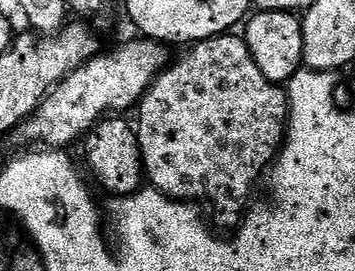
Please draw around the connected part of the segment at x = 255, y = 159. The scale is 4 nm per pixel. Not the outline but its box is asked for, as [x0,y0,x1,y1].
[136,33,290,228]

